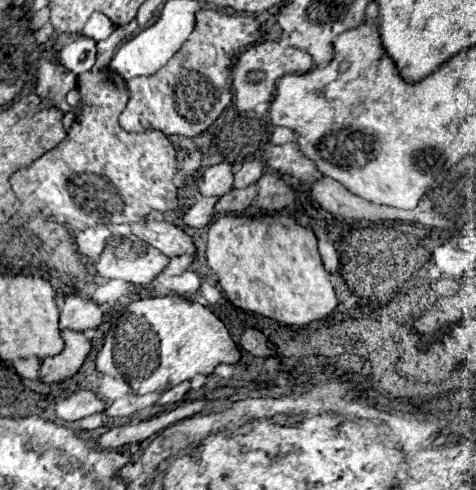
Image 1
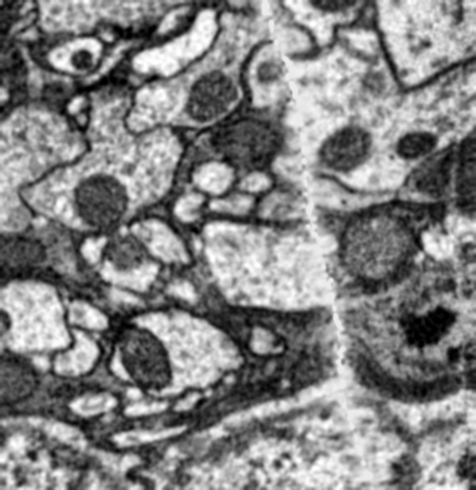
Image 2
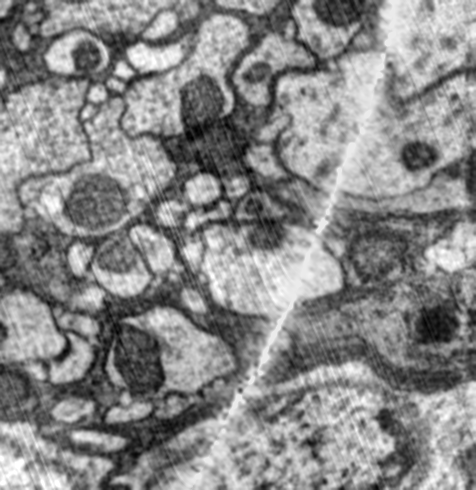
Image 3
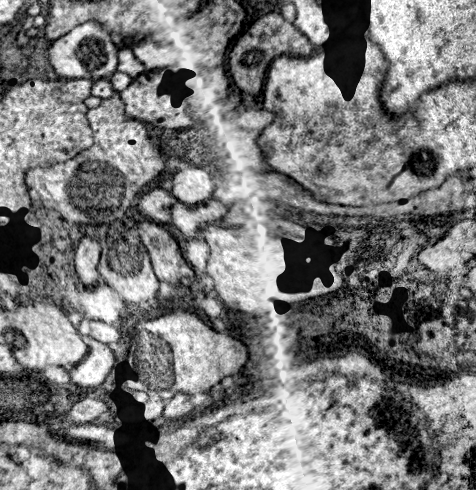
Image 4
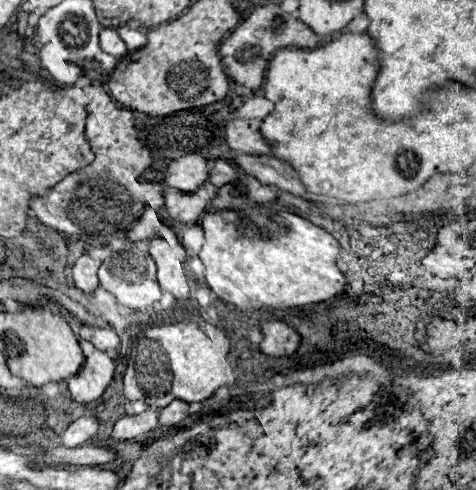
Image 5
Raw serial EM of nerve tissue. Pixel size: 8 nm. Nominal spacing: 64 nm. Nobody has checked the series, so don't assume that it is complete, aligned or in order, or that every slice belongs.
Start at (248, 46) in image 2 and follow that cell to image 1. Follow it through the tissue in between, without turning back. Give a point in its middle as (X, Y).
(194, 89)

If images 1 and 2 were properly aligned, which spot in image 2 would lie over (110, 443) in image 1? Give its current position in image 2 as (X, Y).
(132, 442)

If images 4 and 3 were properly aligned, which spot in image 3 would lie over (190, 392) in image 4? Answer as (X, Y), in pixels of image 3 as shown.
(180, 393)

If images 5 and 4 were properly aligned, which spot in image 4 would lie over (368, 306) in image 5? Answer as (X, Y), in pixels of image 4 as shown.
(363, 301)

